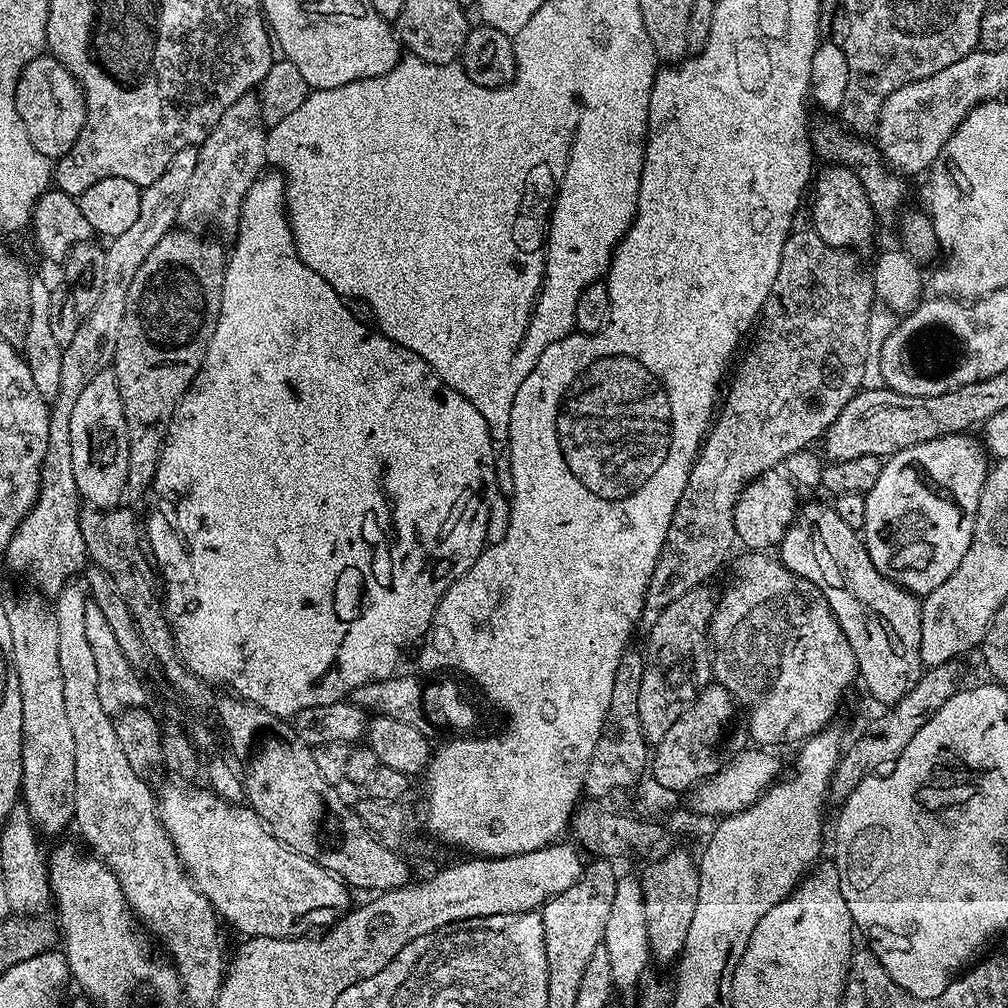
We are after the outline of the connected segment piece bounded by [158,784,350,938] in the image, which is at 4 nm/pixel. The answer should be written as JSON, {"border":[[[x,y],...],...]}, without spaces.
{"border":[[[172,784],[164,793],[159,793],[158,811],[192,885],[212,903],[217,917],[225,925],[233,924],[244,938],[300,938],[311,933],[308,932],[311,928],[323,929],[335,924],[349,911],[350,888],[339,876],[278,842],[251,808],[230,806],[229,801],[221,800],[215,792],[204,788],[195,792],[192,788]]]}

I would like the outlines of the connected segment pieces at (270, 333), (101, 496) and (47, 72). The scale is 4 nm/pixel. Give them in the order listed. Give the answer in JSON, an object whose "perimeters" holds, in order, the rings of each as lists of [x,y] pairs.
{"perimeters":[[[[268,170],[268,171],[265,171],[265,172],[264,172],[264,173],[263,173],[263,174],[262,174],[262,175],[260,175],[260,177],[259,177],[259,178],[258,178],[258,179],[257,179],[257,180],[256,180],[256,181],[255,181],[255,182],[254,182],[254,186],[250,186],[250,190],[249,190],[249,191],[248,191],[248,193],[247,193],[247,194],[246,194],[246,198],[245,198],[245,199],[244,199],[244,201],[243,201],[243,202],[242,202],[242,210],[241,210],[241,211],[240,211],[240,226],[239,226],[239,228],[237,228],[237,229],[236,229],[236,231],[235,231],[235,233],[234,233],[234,239],[236,239],[236,245],[234,245],[234,246],[233,246],[233,248],[230,248],[230,255],[229,255],[229,256],[228,256],[228,257],[227,257],[227,260],[226,260],[226,267],[225,267],[225,270],[224,270],[224,285],[223,285],[223,286],[222,286],[222,306],[221,306],[221,307],[220,307],[220,313],[219,313],[219,314],[218,314],[218,326],[217,326],[217,327],[216,327],[216,329],[215,329],[215,330],[214,330],[214,338],[210,338],[210,346],[209,346],[209,347],[208,347],[208,349],[207,349],[207,350],[206,350],[206,358],[205,358],[205,359],[204,359],[204,361],[203,361],[203,362],[202,362],[202,366],[201,366],[201,367],[200,367],[200,369],[199,369],[199,370],[198,370],[198,374],[197,374],[197,375],[196,375],[196,377],[195,377],[195,378],[194,378],[194,382],[193,382],[193,383],[192,383],[192,385],[190,385],[190,386],[189,386],[189,388],[188,388],[188,389],[187,389],[187,390],[186,390],[186,394],[185,394],[185,395],[184,395],[184,397],[182,397],[182,399],[180,399],[180,404],[179,404],[179,405],[178,405],[178,406],[177,406],[177,408],[176,408],[176,409],[175,409],[175,410],[174,410],[174,414],[173,414],[173,415],[172,415],[172,421],[171,421],[171,422],[170,422],[170,426],[169,426],[169,427],[168,427],[168,433],[167,433],[167,434],[166,434],[166,438],[165,438],[165,439],[164,439],[164,445],[163,445],[163,446],[162,446],[162,454],[161,454],[161,455],[160,455],[160,457],[159,457],[159,458],[158,458],[158,470],[157,470],[157,471],[156,471],[156,473],[155,473],[155,474],[154,474],[154,482],[153,482],[153,483],[152,483],[152,486],[151,486],[151,489],[150,489],[150,492],[151,492],[151,495],[152,495],[152,496],[153,496],[153,497],[154,497],[154,496],[155,496],[155,495],[156,495],[156,496],[157,496],[157,498],[158,498],[158,499],[160,499],[160,501],[158,501],[158,502],[157,502],[157,504],[152,504],[152,505],[150,505],[150,506],[149,506],[149,508],[148,508],[148,524],[147,524],[147,520],[146,520],[146,544],[147,544],[147,547],[148,547],[148,548],[149,548],[149,549],[150,549],[150,556],[151,556],[151,559],[152,559],[152,560],[153,560],[153,561],[155,561],[155,563],[156,563],[156,564],[157,564],[157,565],[158,565],[158,572],[159,572],[159,575],[160,575],[160,572],[161,572],[161,574],[162,574],[162,575],[164,575],[164,588],[163,588],[163,584],[162,584],[162,611],[163,611],[163,613],[164,613],[164,615],[165,615],[165,617],[166,617],[166,619],[167,619],[167,622],[168,622],[168,626],[169,626],[169,628],[171,628],[171,630],[172,630],[172,637],[174,637],[174,639],[175,639],[175,640],[176,640],[176,649],[177,649],[177,650],[179,650],[179,651],[180,651],[180,659],[181,659],[181,660],[183,660],[183,662],[184,662],[184,665],[185,665],[185,666],[186,666],[186,667],[187,667],[187,668],[188,668],[188,670],[189,670],[189,672],[191,672],[191,673],[192,673],[192,675],[193,675],[193,676],[197,676],[197,678],[198,678],[198,679],[199,679],[199,680],[200,680],[200,681],[203,681],[203,682],[204,682],[204,684],[205,684],[205,685],[208,685],[208,686],[213,686],[213,685],[212,685],[212,684],[232,684],[232,688],[233,688],[233,690],[234,690],[234,691],[236,691],[236,692],[233,692],[233,693],[236,693],[236,694],[238,694],[238,696],[239,696],[239,699],[241,699],[241,700],[248,700],[248,701],[250,701],[250,702],[251,702],[251,703],[252,703],[252,704],[256,704],[256,705],[258,705],[258,707],[260,707],[260,708],[264,708],[264,709],[265,709],[265,710],[267,710],[267,712],[269,712],[269,713],[270,713],[270,714],[274,714],[274,715],[275,715],[275,716],[279,716],[279,717],[281,717],[281,718],[295,718],[295,717],[296,717],[296,715],[297,715],[297,714],[298,714],[298,713],[300,713],[300,712],[303,712],[303,711],[304,711],[304,709],[305,709],[305,708],[317,708],[317,707],[318,707],[318,706],[330,706],[330,705],[331,705],[331,704],[333,704],[333,703],[334,703],[334,702],[338,702],[338,701],[339,701],[339,700],[343,700],[343,699],[345,699],[345,697],[347,697],[347,696],[348,696],[348,695],[349,695],[349,694],[351,694],[351,692],[353,692],[353,691],[354,691],[354,690],[358,690],[358,686],[366,686],[366,685],[367,685],[367,684],[369,684],[369,683],[370,683],[370,682],[374,682],[374,681],[375,681],[375,680],[385,680],[385,679],[386,679],[386,678],[387,678],[387,677],[388,677],[388,676],[390,676],[390,675],[393,675],[393,673],[395,673],[395,672],[396,672],[396,671],[397,671],[397,668],[396,668],[396,663],[398,663],[398,662],[399,662],[399,660],[400,660],[400,655],[402,655],[402,654],[403,654],[403,652],[404,652],[404,651],[406,651],[406,650],[407,650],[407,648],[408,648],[408,647],[410,647],[410,646],[411,646],[411,644],[413,644],[413,646],[416,646],[416,645],[419,645],[419,644],[420,644],[420,643],[421,643],[421,641],[423,641],[423,638],[424,638],[424,636],[425,636],[425,634],[426,634],[426,633],[428,633],[428,627],[429,627],[429,626],[430,626],[430,622],[431,622],[431,621],[432,621],[432,619],[433,619],[433,618],[434,618],[434,610],[435,610],[435,609],[436,609],[436,607],[437,607],[437,606],[438,606],[438,602],[442,602],[442,598],[443,598],[443,597],[444,597],[444,595],[445,595],[445,594],[446,594],[446,590],[450,590],[450,586],[454,586],[454,582],[455,582],[455,581],[456,581],[456,580],[457,580],[457,579],[458,579],[458,578],[462,578],[462,574],[466,574],[466,570],[470,570],[470,566],[471,566],[471,565],[472,565],[472,564],[473,564],[473,563],[474,563],[474,561],[475,561],[475,560],[476,560],[476,559],[477,559],[477,558],[479,558],[479,557],[480,557],[480,554],[481,554],[481,552],[483,552],[483,551],[484,551],[484,549],[485,549],[485,547],[486,547],[486,541],[487,541],[487,540],[488,540],[488,539],[489,539],[489,537],[488,537],[488,538],[487,538],[487,536],[488,536],[488,519],[490,519],[490,518],[491,518],[491,516],[492,516],[492,499],[494,499],[494,498],[495,498],[495,496],[498,496],[498,485],[497,485],[497,483],[496,483],[496,462],[497,462],[497,459],[498,459],[498,453],[496,453],[496,452],[495,452],[495,450],[494,450],[494,449],[492,449],[492,447],[494,447],[494,441],[493,441],[493,439],[492,439],[492,431],[490,431],[490,429],[488,429],[488,427],[487,427],[487,426],[486,426],[486,418],[482,418],[482,414],[478,414],[478,410],[474,410],[474,406],[473,406],[473,405],[472,405],[472,403],[470,403],[470,401],[468,401],[468,399],[466,399],[466,397],[464,397],[464,396],[463,396],[463,395],[462,395],[462,394],[458,394],[458,390],[454,390],[454,389],[453,389],[453,388],[451,388],[451,387],[450,387],[450,386],[446,386],[446,382],[442,382],[442,378],[438,378],[438,374],[434,374],[434,370],[433,370],[433,369],[432,369],[432,367],[430,367],[430,366],[429,366],[429,364],[427,364],[427,363],[426,363],[426,361],[425,361],[425,360],[423,360],[423,359],[422,359],[422,358],[418,358],[418,354],[414,354],[414,353],[413,353],[413,352],[411,352],[411,351],[410,351],[410,350],[406,350],[406,349],[405,349],[405,348],[404,348],[404,347],[402,347],[402,346],[401,346],[401,345],[400,345],[400,344],[396,344],[396,343],[394,343],[394,342],[393,342],[393,341],[392,341],[392,337],[390,337],[390,336],[385,336],[385,335],[384,335],[384,333],[383,333],[383,332],[381,332],[381,331],[379,331],[379,330],[373,330],[373,329],[372,329],[372,328],[371,328],[371,327],[369,327],[369,328],[370,328],[370,329],[368,329],[368,328],[367,328],[367,326],[366,326],[366,325],[364,325],[364,324],[363,324],[363,322],[362,322],[362,321],[360,321],[360,320],[359,320],[359,318],[358,318],[358,317],[356,317],[356,316],[355,316],[355,314],[354,314],[354,313],[352,313],[352,312],[351,312],[351,310],[350,310],[350,309],[348,309],[348,308],[347,308],[347,306],[346,306],[346,305],[344,305],[344,303],[346,303],[346,300],[345,300],[345,297],[343,297],[343,296],[339,296],[339,295],[338,295],[338,293],[337,293],[337,292],[336,292],[336,291],[335,291],[335,290],[333,290],[333,289],[332,289],[332,288],[331,288],[331,287],[330,287],[330,286],[329,286],[329,284],[328,284],[328,283],[326,283],[326,281],[325,281],[325,280],[323,280],[323,278],[321,278],[321,277],[320,277],[320,276],[319,276],[319,275],[318,275],[318,274],[314,274],[314,270],[310,270],[310,266],[306,266],[306,262],[302,262],[302,258],[301,258],[301,257],[300,257],[300,255],[299,255],[299,254],[298,254],[298,250],[297,250],[297,249],[296,249],[296,243],[295,243],[295,242],[294,242],[294,238],[293,238],[293,237],[292,237],[292,227],[290,227],[290,226],[289,226],[289,225],[288,225],[288,214],[287,214],[287,211],[286,211],[286,181],[285,181],[285,179],[284,179],[284,177],[283,177],[283,175],[281,175],[281,173],[280,173],[280,172],[279,172],[279,171],[276,171],[276,170]]],[[[115,371],[94,374],[94,378],[90,378],[82,389],[70,417],[70,454],[74,458],[74,482],[80,491],[81,501],[94,508],[106,509],[117,507],[125,499],[128,487],[128,435]]],[[[42,54],[34,58],[34,62],[30,62],[22,70],[22,74],[16,80],[16,109],[18,114],[22,114],[22,122],[26,126],[26,134],[30,134],[30,142],[34,142],[34,150],[46,154],[53,162],[66,155],[74,146],[74,142],[78,142],[78,134],[82,134],[82,126],[86,122],[83,88],[72,77],[70,70],[66,70],[66,66],[62,66],[62,62],[58,62],[51,54]]]]}

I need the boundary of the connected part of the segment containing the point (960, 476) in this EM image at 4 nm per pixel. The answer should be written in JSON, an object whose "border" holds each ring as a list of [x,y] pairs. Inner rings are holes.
{"border":[[[961,434],[934,438],[887,457],[880,465],[878,482],[874,482],[872,489],[865,495],[862,539],[870,554],[870,562],[874,562],[874,566],[887,580],[894,581],[920,598],[942,586],[942,582],[946,582],[946,578],[958,570],[958,562],[962,562],[972,541],[980,491],[990,471],[990,464],[987,464],[989,461],[981,445],[977,441],[976,445],[970,437]]]}

